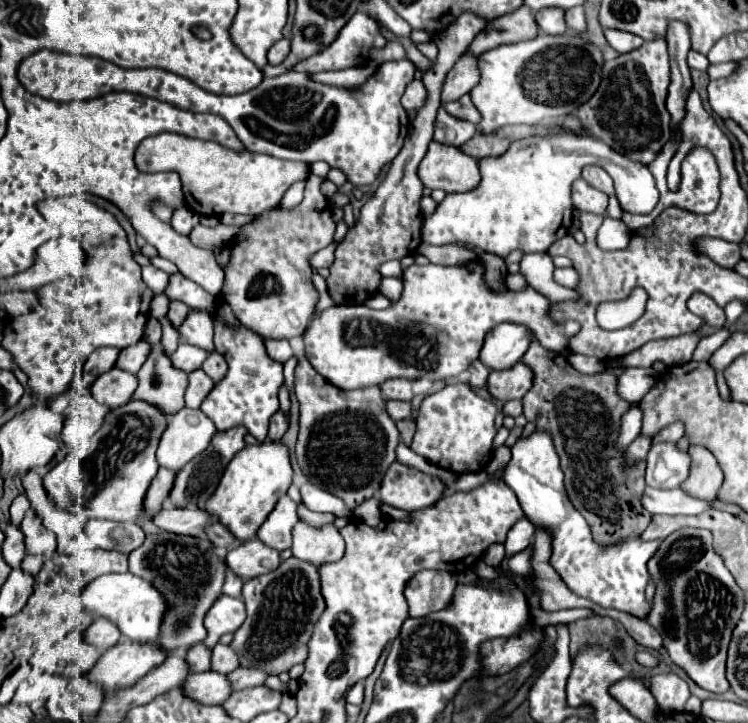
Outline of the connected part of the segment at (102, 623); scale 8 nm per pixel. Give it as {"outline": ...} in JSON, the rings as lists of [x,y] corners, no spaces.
{"outline":[[[95,618],[95,622],[85,632],[85,640],[89,644],[97,646],[97,650],[105,652],[107,648],[115,646],[121,640],[121,634],[119,634],[117,626],[113,626],[113,622],[109,622],[105,618]]]}

